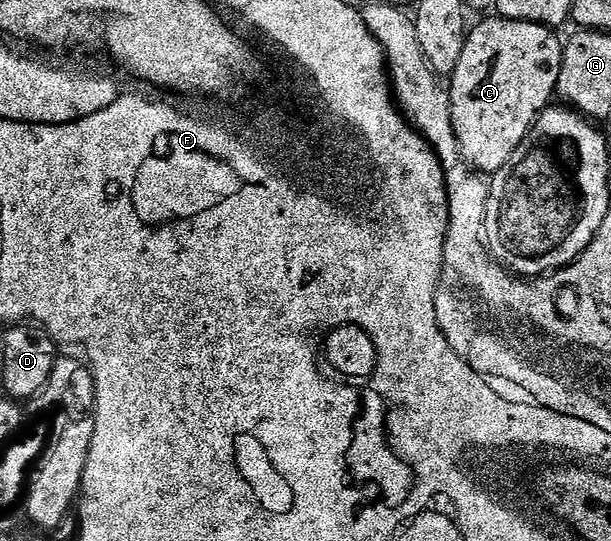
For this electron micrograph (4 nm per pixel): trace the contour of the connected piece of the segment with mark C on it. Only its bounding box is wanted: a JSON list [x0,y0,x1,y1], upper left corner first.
[449,19,565,174]

